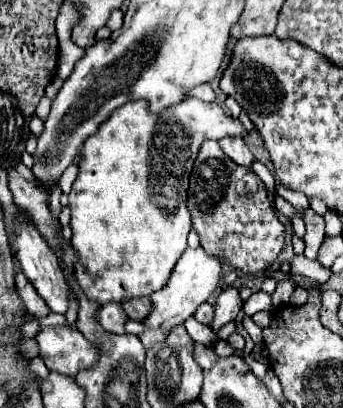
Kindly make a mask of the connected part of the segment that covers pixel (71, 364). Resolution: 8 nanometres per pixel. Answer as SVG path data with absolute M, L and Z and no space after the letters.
M68 325L66 327L42 327L40 333L36 335L36 341L40 345L40 355L46 367L66 377L76 377L78 371L92 367L96 359L100 359L100 349L94 343L90 343L78 329L68 327Z

